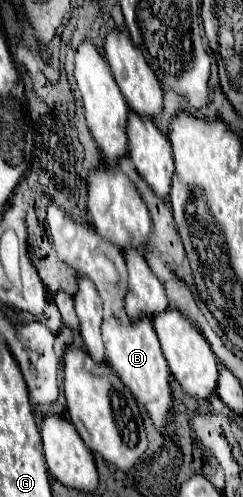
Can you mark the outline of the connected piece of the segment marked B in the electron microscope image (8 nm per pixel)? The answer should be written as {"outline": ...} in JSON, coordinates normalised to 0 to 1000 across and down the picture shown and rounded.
{"outline":[[[477,640],[420,648],[420,680],[436,696],[436,728],[461,748],[510,769],[510,777],[568,805],[576,821],[617,837],[642,865],[675,865],[691,849],[691,829],[708,817],[708,785],[700,785],[700,744],[683,736],[683,720],[650,692],[634,656],[617,640],[584,640],[535,652],[494,652]]]}

